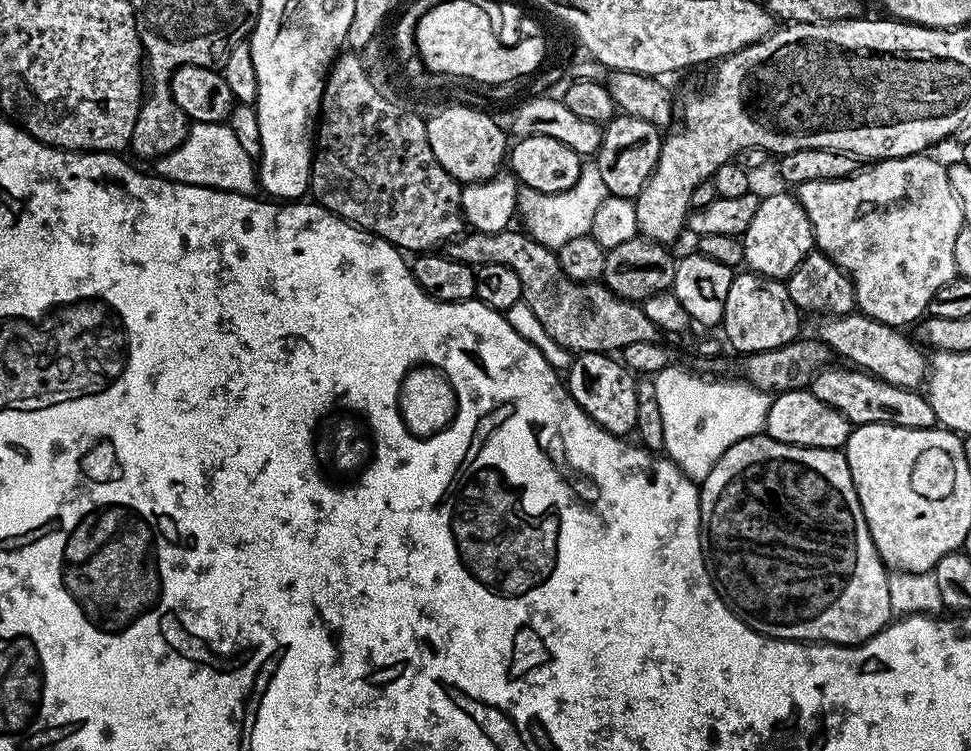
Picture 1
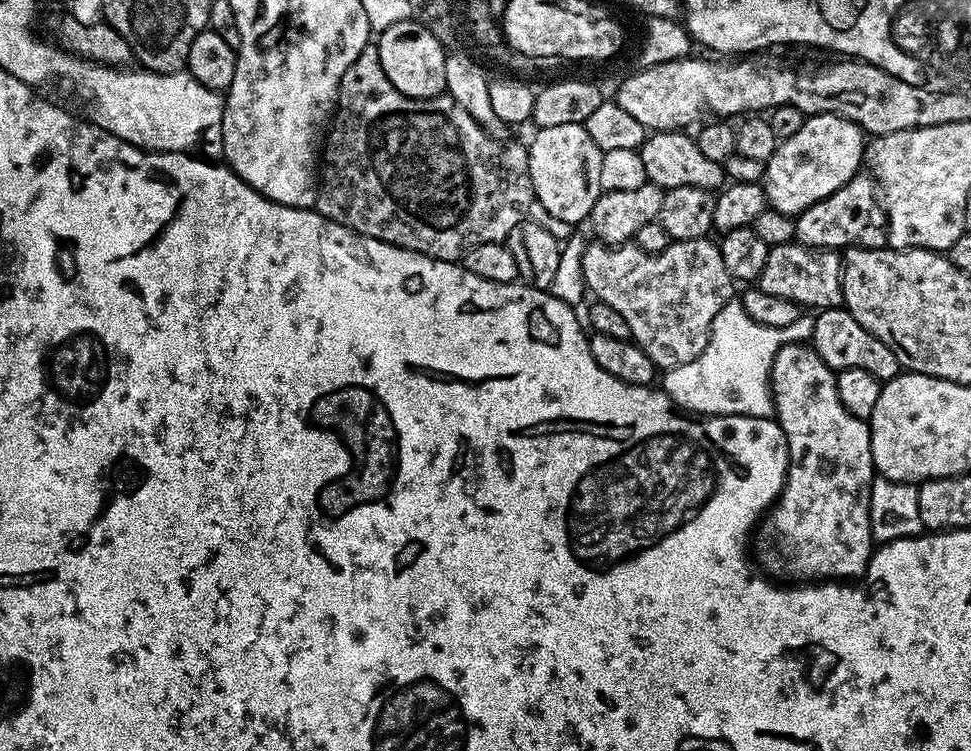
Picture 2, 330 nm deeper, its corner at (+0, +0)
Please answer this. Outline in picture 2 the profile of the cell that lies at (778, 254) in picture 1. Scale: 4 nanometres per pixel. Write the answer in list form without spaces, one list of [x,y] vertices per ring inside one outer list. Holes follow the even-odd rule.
[[[830,114],[807,117],[798,134],[777,143],[776,153],[764,165],[762,187],[767,203],[795,218],[814,202],[822,202],[822,198],[846,186],[861,171],[865,156],[866,136],[856,124]]]

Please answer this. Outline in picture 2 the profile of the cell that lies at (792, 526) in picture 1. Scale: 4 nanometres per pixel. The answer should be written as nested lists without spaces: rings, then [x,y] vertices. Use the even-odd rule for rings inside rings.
[[[807,343],[784,344],[776,351],[772,357],[770,387],[774,419],[788,443],[788,474],[776,503],[768,509],[755,529],[755,563],[758,568],[760,563],[761,573],[776,582],[855,581],[868,571],[874,551],[868,513],[874,479],[871,427],[865,421],[854,418],[854,414],[842,406],[838,398],[836,372],[828,368]]]

